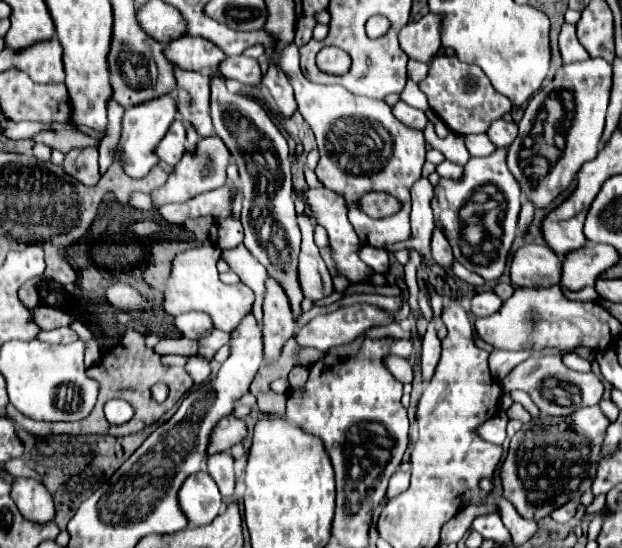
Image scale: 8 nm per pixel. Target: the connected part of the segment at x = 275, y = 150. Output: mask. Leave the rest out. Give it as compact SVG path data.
M212 76L210 82L210 116L216 134L222 138L230 154L238 164L240 188L244 196L242 226L244 226L244 246L260 260L268 274L274 276L286 290L294 314L300 312L302 290L298 286L296 264L300 252L300 228L296 224L294 200L292 200L292 170L288 144L280 130L274 126L266 110L250 96L228 92L222 78Z

